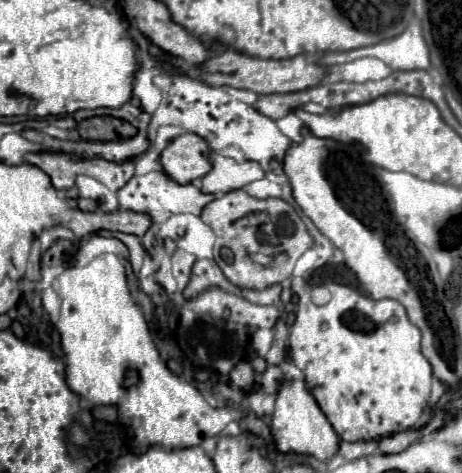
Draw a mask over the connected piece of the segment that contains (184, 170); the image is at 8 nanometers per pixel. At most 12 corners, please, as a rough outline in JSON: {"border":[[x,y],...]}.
{"border":[[184,133],[160,153],[162,171],[180,185],[212,169],[204,139]]}

